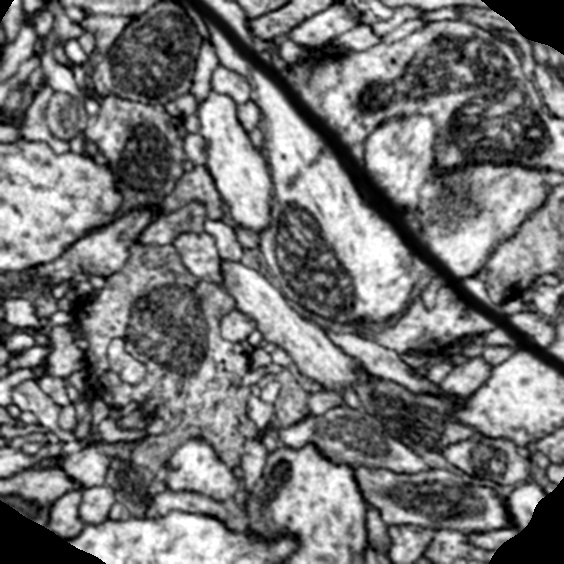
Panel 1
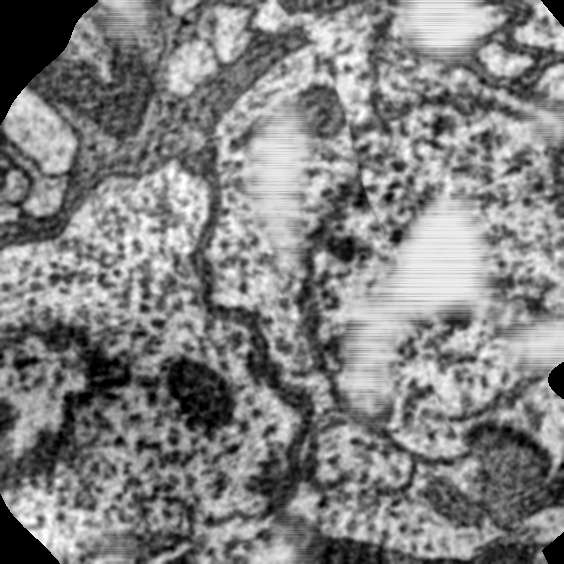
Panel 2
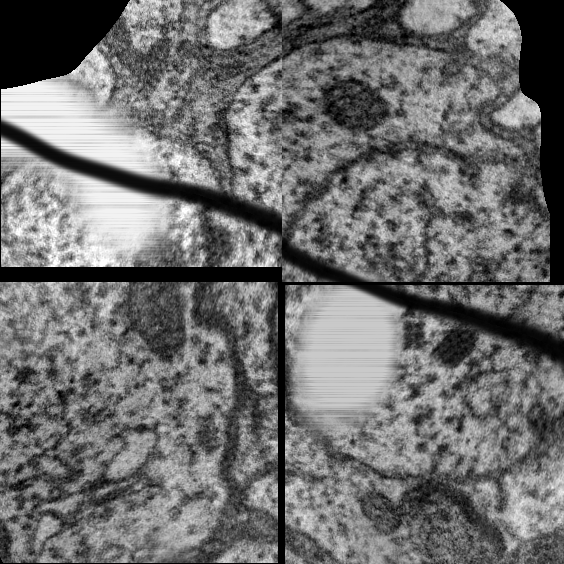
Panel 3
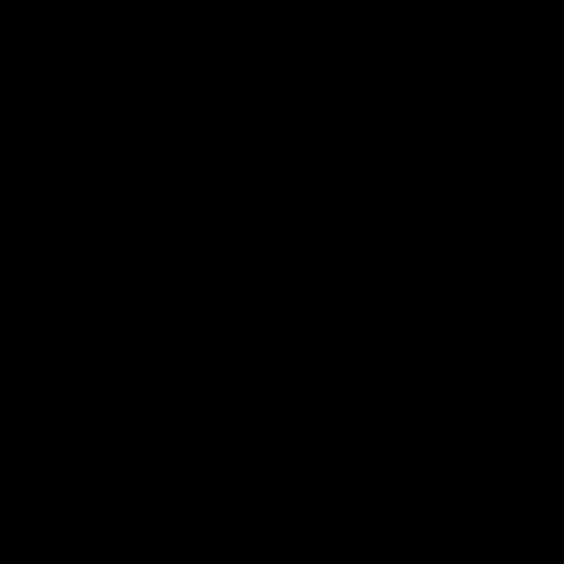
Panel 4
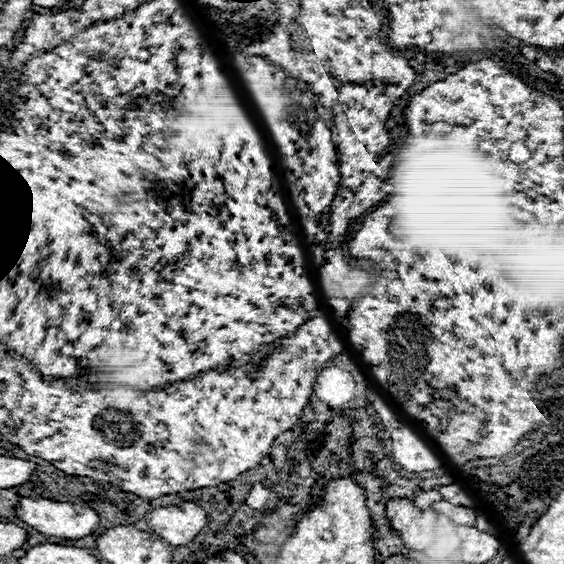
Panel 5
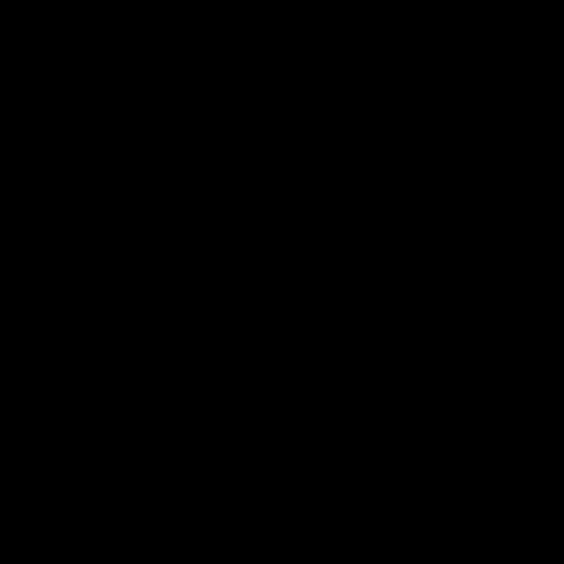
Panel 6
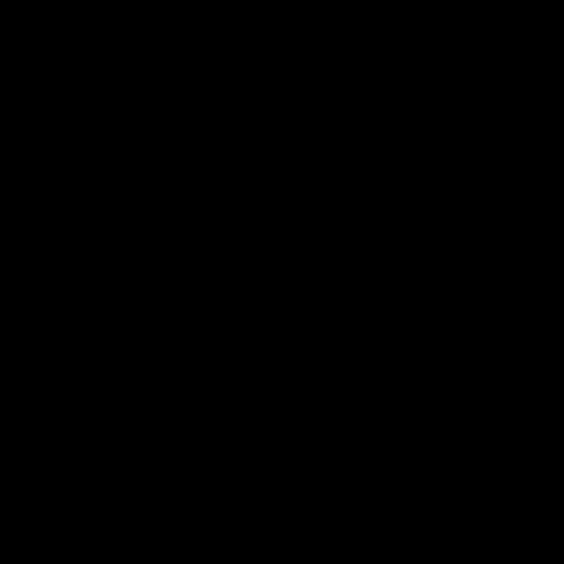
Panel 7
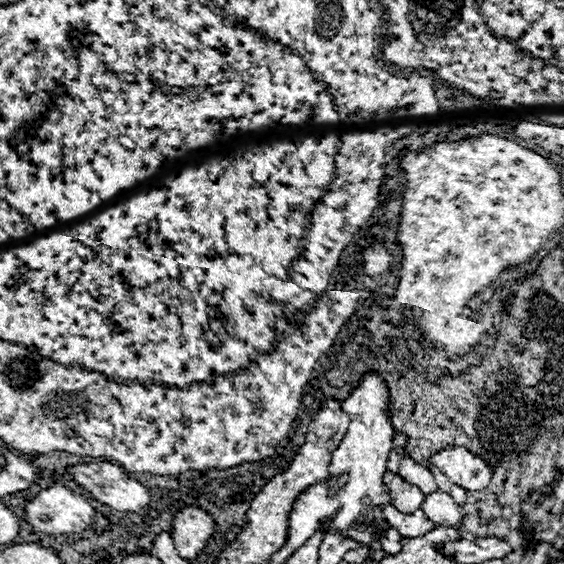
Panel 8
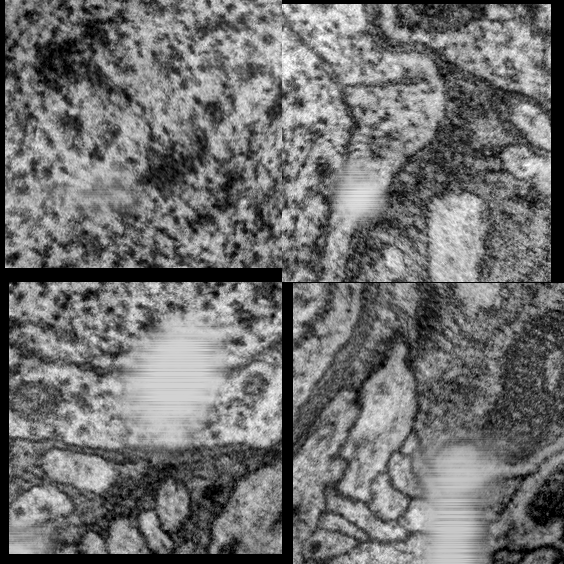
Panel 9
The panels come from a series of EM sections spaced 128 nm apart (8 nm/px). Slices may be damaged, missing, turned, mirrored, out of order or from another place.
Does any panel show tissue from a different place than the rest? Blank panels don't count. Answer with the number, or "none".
1

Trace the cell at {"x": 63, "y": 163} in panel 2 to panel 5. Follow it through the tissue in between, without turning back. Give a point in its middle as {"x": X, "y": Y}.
{"x": 418, "y": 528}

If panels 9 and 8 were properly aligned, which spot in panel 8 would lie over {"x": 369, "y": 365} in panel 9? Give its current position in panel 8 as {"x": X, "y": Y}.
{"x": 356, "y": 356}

